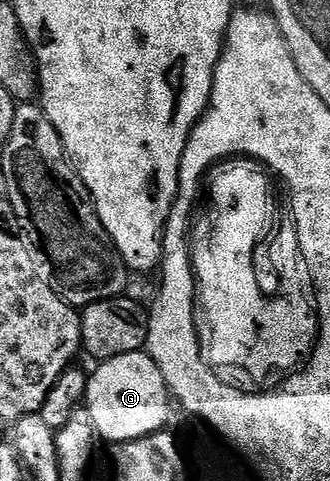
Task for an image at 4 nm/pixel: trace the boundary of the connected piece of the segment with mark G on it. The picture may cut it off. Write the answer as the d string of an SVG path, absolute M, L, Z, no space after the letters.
M146 351L133 354L121 354L117 358L109 358L98 365L94 373L90 373L87 382L85 408L91 411L90 427L100 436L111 440L112 445L123 444L127 440L139 440L142 436L152 436L154 432L162 432L168 427L167 419L171 416L173 397L167 387L165 378Z

